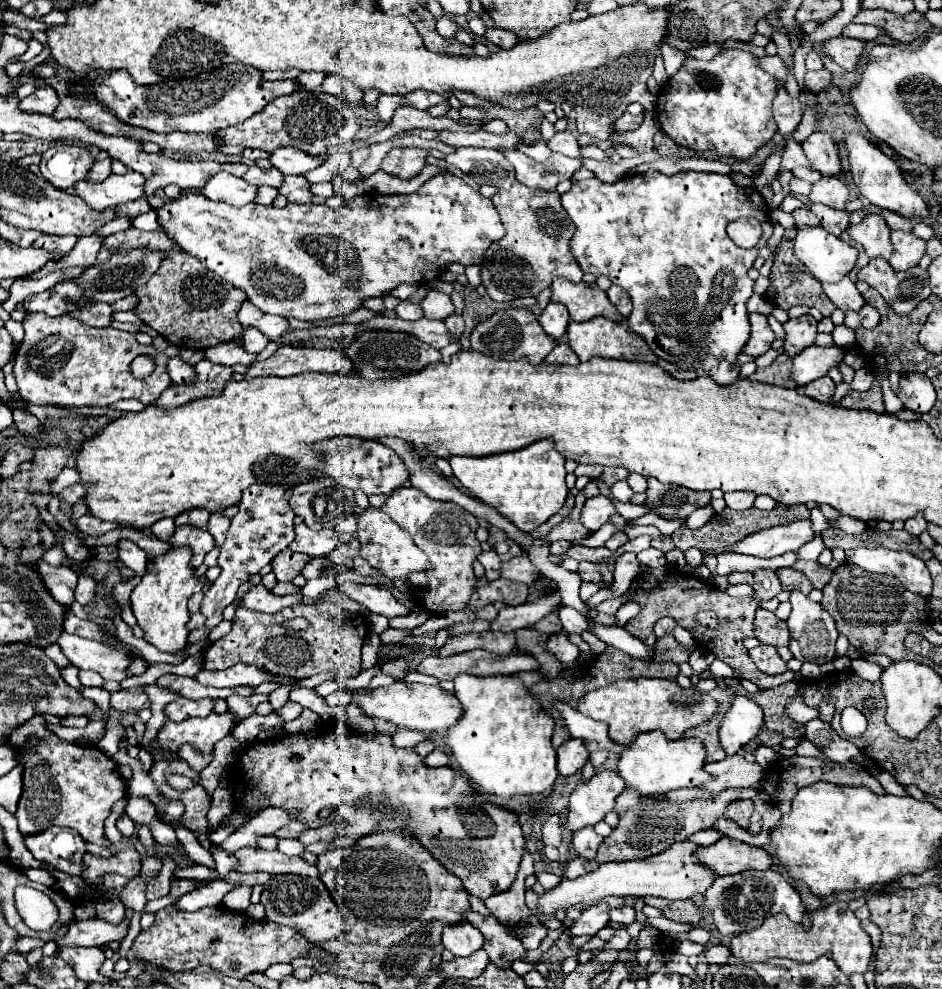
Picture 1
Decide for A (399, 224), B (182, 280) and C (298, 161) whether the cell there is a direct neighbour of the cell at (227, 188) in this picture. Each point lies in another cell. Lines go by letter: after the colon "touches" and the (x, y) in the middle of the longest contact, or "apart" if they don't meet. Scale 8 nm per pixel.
A: touches (223, 201)
B: apart
C: apart

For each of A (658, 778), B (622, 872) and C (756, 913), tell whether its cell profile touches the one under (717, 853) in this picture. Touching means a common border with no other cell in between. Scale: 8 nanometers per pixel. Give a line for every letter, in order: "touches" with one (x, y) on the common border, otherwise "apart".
A: apart
B: touches (701, 863)
C: touches (745, 870)

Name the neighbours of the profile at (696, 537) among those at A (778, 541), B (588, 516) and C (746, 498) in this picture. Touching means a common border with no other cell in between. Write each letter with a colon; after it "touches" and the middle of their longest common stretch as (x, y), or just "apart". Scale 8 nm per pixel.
A: touches (767, 528)
B: apart
C: touches (739, 510)

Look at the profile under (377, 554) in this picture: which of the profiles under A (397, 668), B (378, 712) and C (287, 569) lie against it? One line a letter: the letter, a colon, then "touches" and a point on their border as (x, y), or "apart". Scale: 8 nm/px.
A: apart
B: apart
C: apart

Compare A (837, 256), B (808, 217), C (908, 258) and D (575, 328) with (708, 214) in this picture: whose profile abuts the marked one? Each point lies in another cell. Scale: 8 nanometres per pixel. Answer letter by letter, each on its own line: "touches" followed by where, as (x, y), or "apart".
A: apart
B: apart
C: apart
D: touches (643, 338)

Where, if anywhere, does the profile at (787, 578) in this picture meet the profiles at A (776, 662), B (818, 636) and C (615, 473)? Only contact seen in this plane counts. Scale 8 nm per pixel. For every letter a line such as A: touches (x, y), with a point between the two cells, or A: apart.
A: apart
B: touches (800, 591)
C: apart

